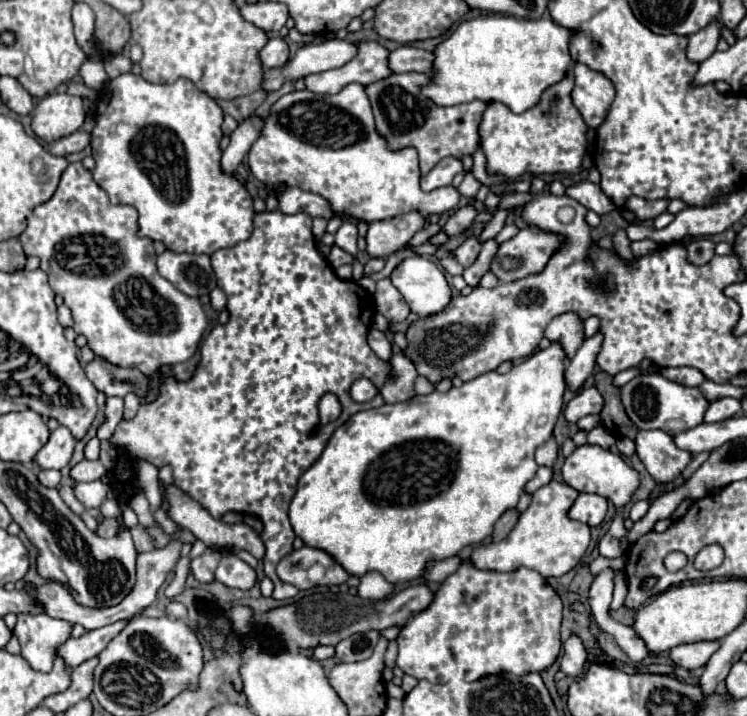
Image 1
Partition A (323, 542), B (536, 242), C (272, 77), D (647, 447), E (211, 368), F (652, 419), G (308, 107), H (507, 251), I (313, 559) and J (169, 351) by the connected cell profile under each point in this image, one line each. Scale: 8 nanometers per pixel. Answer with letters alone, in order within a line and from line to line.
A
B H
C
D
E
F
G
I
J

